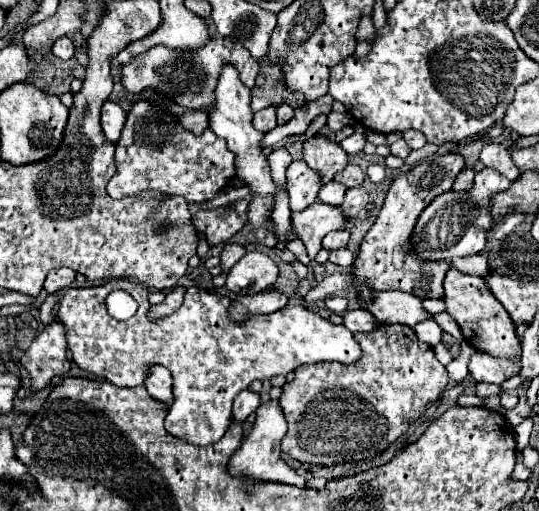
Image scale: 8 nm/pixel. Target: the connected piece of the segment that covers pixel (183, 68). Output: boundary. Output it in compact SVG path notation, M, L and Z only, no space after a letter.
M209 37L209 43L205 43L205 47L199 47L199 51L173 51L169 47L151 47L149 51L145 51L145 55L137 55L137 59L133 59L133 63L127 63L121 67L121 85L125 87L125 91L137 95L145 89L153 89L159 91L163 95L167 95L169 99L173 99L177 105L187 107L187 109L203 109L209 107L209 103L213 103L213 87L217 85L217 75L221 75L221 67L229 63L233 65L239 75L241 75L241 83L245 83L247 87L255 85L255 77L259 73L259 63L249 55L249 51L245 51L245 47L241 47L241 43L233 41L233 39L225 39L225 37Z

